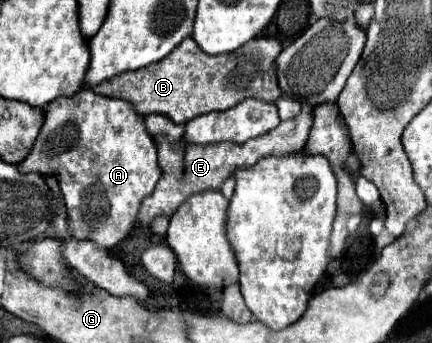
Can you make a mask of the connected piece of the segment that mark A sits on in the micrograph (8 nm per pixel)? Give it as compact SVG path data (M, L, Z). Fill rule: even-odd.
M82 88L74 96L58 98L46 106L44 126L40 128L32 154L28 154L24 162L18 162L18 166L24 172L54 176L64 194L72 236L78 240L92 240L102 248L112 248L130 234L142 198L154 190L160 178L156 146L142 124L142 116L132 110L130 102L98 96L90 88Z

